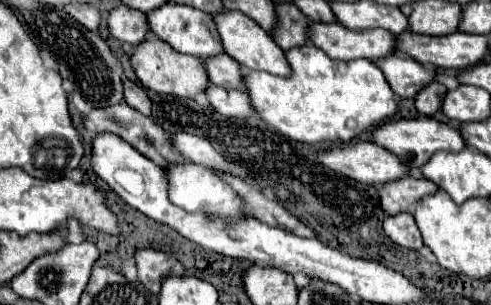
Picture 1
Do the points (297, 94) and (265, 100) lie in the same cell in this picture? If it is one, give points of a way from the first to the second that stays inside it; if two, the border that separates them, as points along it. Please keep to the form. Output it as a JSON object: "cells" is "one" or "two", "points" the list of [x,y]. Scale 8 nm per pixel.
{"cells":"one","points":[[271,97],[262,97]]}

